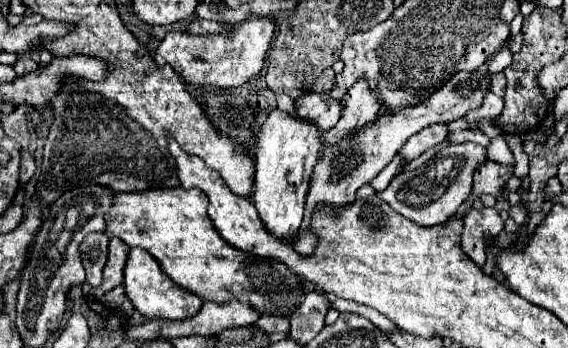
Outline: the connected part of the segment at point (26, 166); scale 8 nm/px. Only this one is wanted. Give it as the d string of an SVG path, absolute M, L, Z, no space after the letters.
M23 150L21 154L21 174L19 174L19 186L25 186L29 182L29 178L35 174L35 160L29 152Z

